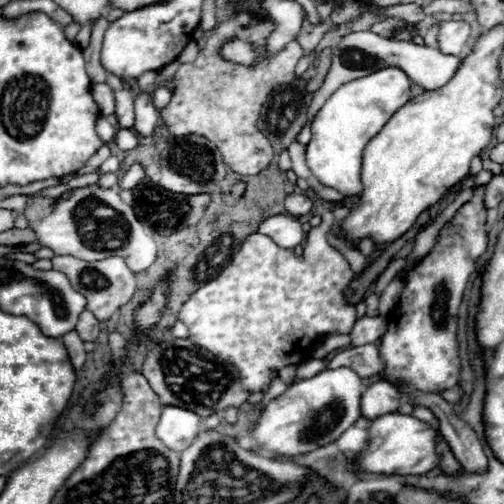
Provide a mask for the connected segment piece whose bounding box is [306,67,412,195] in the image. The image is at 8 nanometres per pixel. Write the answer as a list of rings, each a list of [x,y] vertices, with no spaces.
[[[384,67],[336,89],[312,123],[312,139],[306,147],[306,163],[312,175],[342,195],[358,195],[362,191],[360,165],[366,143],[410,99],[410,79],[400,67]]]

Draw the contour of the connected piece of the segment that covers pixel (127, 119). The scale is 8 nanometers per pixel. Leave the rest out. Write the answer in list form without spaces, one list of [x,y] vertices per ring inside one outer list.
[[[108,73],[106,83],[112,85],[116,93],[116,117],[120,127],[134,127],[134,101],[132,101],[132,91],[128,87],[122,87],[122,81]]]

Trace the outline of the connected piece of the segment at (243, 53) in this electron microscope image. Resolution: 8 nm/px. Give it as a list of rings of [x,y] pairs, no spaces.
[[[228,41],[228,45],[224,45],[222,49],[222,57],[228,61],[236,61],[236,63],[256,63],[256,59],[260,57],[248,43],[244,41]]]

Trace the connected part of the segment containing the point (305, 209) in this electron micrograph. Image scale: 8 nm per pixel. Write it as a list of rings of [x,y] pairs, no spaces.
[[[292,193],[286,197],[286,211],[294,217],[304,217],[312,209],[312,199],[304,193]]]

